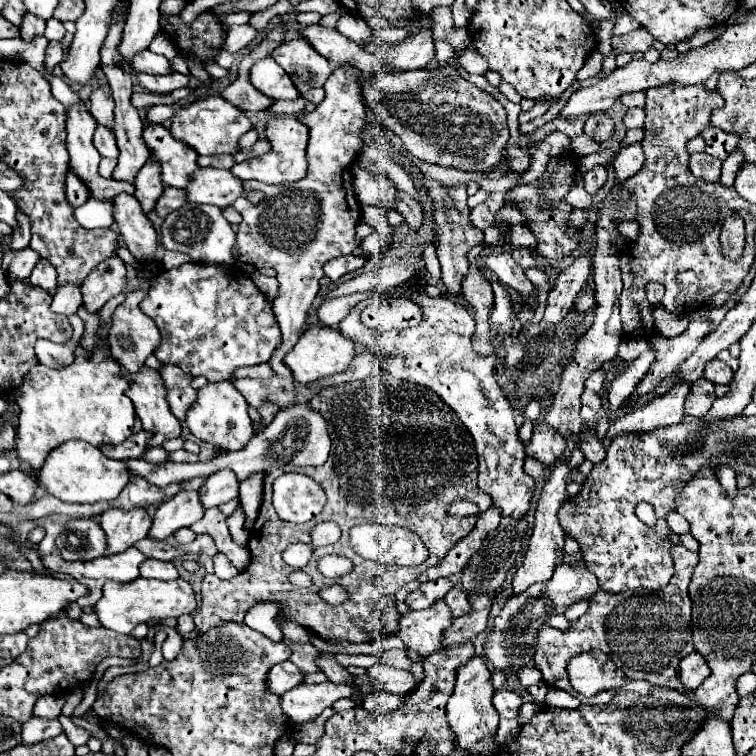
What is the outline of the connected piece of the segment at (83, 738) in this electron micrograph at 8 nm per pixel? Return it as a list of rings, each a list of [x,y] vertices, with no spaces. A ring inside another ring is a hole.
[[[61,714],[58,717],[58,720],[62,724],[62,727],[66,736],[68,737],[70,742],[74,744],[75,747],[86,744],[86,742],[91,737],[91,734],[89,731],[76,726],[74,723],[72,723],[70,717],[67,717]]]

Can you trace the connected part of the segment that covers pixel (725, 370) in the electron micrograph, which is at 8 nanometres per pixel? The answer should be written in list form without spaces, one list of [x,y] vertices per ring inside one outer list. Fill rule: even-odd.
[[[714,358],[706,364],[704,378],[714,384],[728,384],[728,382],[732,382],[732,370],[730,370],[730,366],[726,366],[718,358]]]

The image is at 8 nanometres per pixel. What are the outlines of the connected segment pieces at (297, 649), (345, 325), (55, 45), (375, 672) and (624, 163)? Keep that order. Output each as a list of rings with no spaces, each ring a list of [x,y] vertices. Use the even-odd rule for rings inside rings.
[[[282,638],[282,642],[290,648],[290,662],[296,664],[304,674],[312,674],[312,672],[318,672],[316,670],[316,662],[312,662],[312,658],[316,654],[320,654],[312,644],[300,644],[300,642],[290,642],[286,638]]]
[[[366,302],[358,304],[358,306],[338,324],[338,328],[340,328],[340,332],[342,332],[344,336],[348,336],[348,338],[352,338],[354,342],[360,342],[360,344],[364,344],[364,346],[368,346],[368,348],[374,350],[374,346],[376,346],[376,334],[374,334],[374,330],[366,328],[366,326],[362,324],[362,320],[360,320],[360,314],[362,314],[364,308],[366,308]]]
[[[50,42],[46,48],[46,58],[44,58],[44,66],[48,70],[52,70],[54,66],[58,66],[64,60],[64,52],[62,52],[62,44],[60,42]]]
[[[378,662],[374,668],[368,670],[372,680],[386,692],[392,692],[396,696],[408,696],[410,692],[416,690],[418,682],[414,680],[412,672],[410,670],[398,670],[398,668],[392,668],[384,662]]]
[[[636,142],[628,148],[622,148],[614,160],[616,182],[624,182],[632,174],[636,174],[642,164],[644,164],[644,150],[640,150],[640,142]]]

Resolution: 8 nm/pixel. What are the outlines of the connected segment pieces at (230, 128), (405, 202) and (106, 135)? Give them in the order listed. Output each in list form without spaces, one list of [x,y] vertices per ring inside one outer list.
[[[208,96],[192,104],[180,106],[172,118],[170,132],[174,138],[194,148],[198,154],[236,154],[238,138],[250,128],[252,124],[242,110],[238,110],[234,104],[220,96]]]
[[[398,190],[394,210],[398,210],[406,218],[406,222],[410,224],[410,228],[418,232],[418,228],[422,226],[422,208],[420,208],[420,204],[418,204],[416,198],[412,198],[410,194]]]
[[[96,126],[96,132],[94,132],[94,146],[96,150],[106,156],[106,158],[118,158],[118,146],[116,146],[116,138],[114,138],[114,132],[106,126]]]

